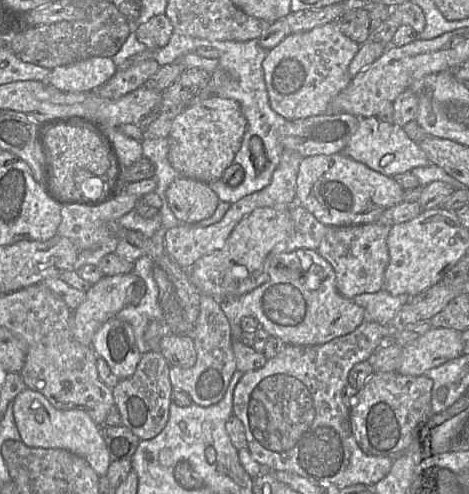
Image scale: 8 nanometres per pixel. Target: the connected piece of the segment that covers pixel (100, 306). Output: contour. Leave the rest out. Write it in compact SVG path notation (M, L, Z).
M131 273L103 276L86 292L82 304L73 311L72 334L83 345L91 346L97 330L127 306L140 303L146 293L146 284L138 275Z

